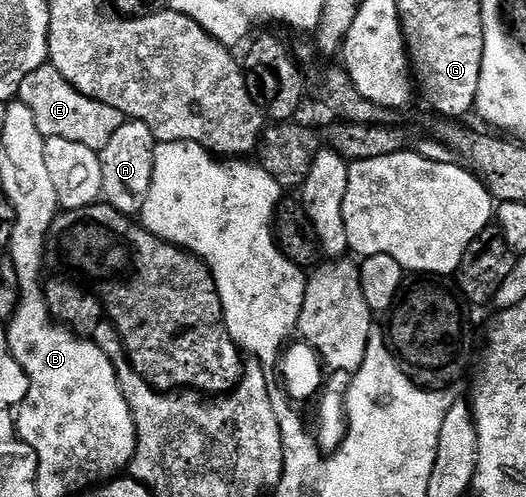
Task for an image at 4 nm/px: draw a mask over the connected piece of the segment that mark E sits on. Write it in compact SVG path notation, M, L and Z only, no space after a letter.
M51 64L40 66L35 72L31 72L26 76L19 88L17 98L34 113L36 130L45 139L62 138L63 140L75 140L75 144L83 144L87 148L98 152L105 147L107 140L111 140L111 136L115 136L115 132L119 132L119 128L127 121L125 115L118 112L115 108L111 108L102 102L96 102L94 98L88 98L86 94L80 94L70 82L63 80L61 73Z

